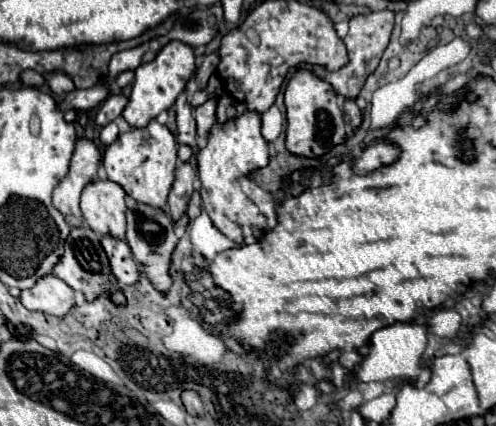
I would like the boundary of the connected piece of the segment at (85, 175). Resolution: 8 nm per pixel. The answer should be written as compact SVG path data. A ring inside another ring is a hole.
M79 137L75 143L75 153L71 157L69 173L63 177L63 181L59 181L59 185L53 191L53 205L65 215L67 223L75 227L79 227L83 219L79 211L81 191L91 179L97 179L99 163L99 147L91 139Z

